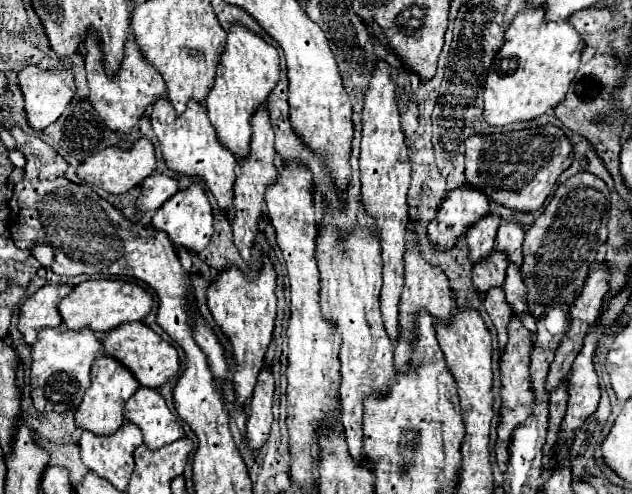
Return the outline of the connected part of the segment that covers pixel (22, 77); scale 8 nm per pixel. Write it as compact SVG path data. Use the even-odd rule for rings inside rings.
M28 65L20 71L18 83L24 91L24 109L28 115L28 123L38 131L54 123L62 115L62 111L68 107L68 103L74 99L74 93L76 93L74 73L70 69L50 71L50 69L40 69L40 65Z

